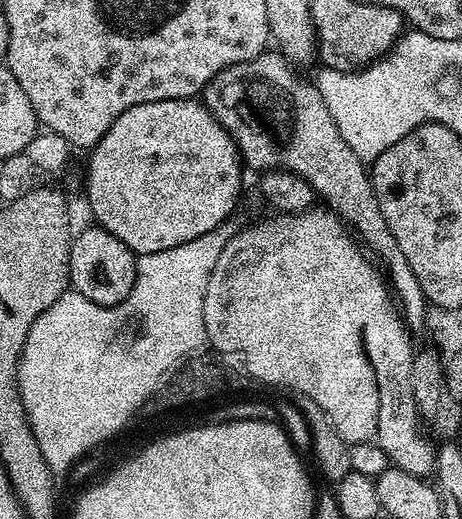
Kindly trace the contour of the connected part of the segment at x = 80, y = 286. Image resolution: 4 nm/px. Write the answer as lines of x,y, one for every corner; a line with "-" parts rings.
89,225
85,231
76,231
72,244
68,246
68,277
71,286
82,297
94,301
103,307
112,307
121,303
130,293
136,280
137,256
132,254
118,237
106,233
102,228

